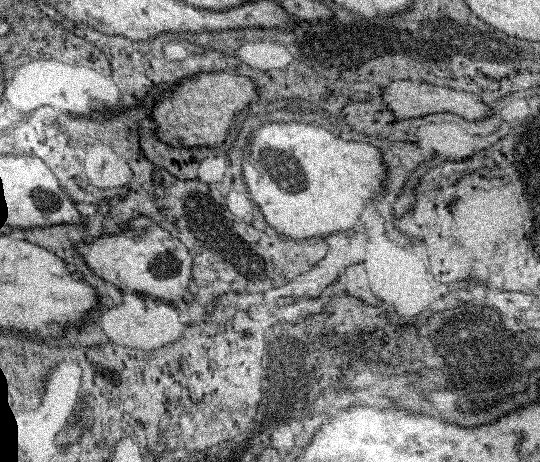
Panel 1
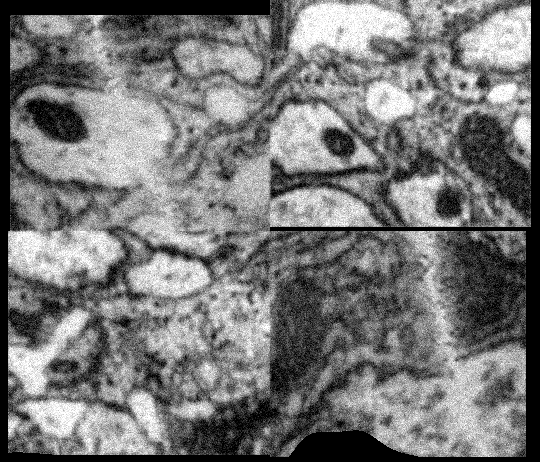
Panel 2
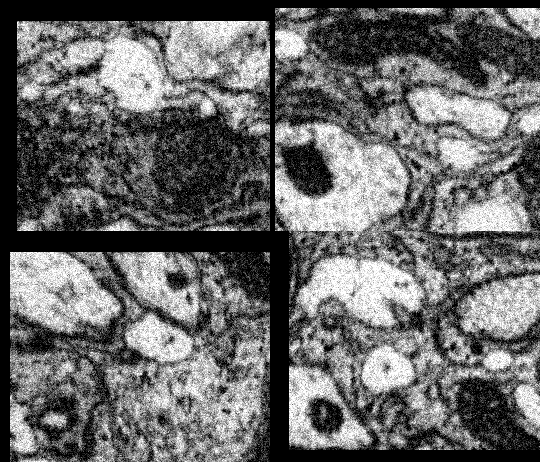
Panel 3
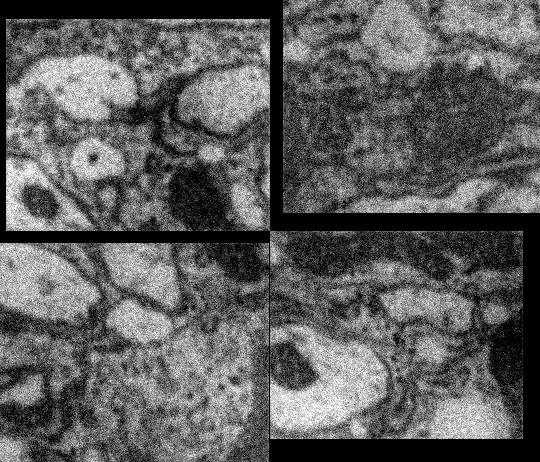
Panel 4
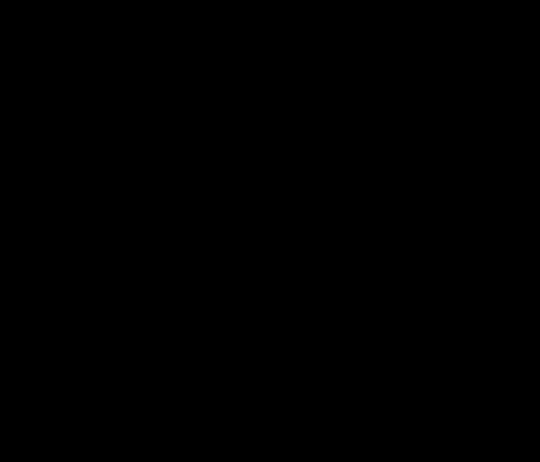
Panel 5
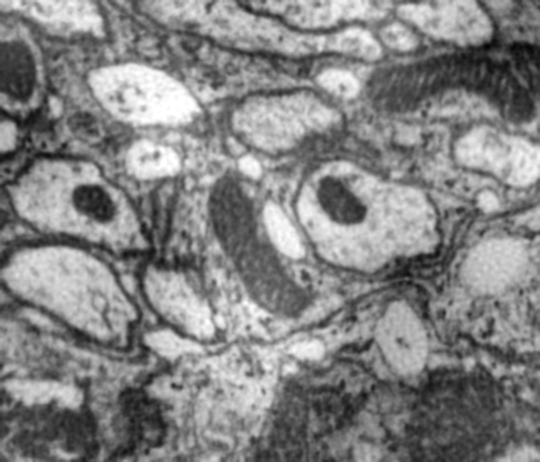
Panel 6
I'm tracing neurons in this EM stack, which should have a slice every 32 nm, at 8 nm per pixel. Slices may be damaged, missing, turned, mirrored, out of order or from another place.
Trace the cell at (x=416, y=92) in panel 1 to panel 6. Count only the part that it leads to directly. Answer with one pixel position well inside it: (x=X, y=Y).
(x=517, y=163)

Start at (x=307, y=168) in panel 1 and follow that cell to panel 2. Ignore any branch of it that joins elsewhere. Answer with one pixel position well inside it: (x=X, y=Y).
(x=77, y=135)

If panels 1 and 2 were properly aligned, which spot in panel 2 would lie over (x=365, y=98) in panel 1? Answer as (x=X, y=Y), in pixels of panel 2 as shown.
(x=145, y=53)

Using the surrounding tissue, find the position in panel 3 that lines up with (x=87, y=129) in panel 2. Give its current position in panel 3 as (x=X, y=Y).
(x=328, y=175)

